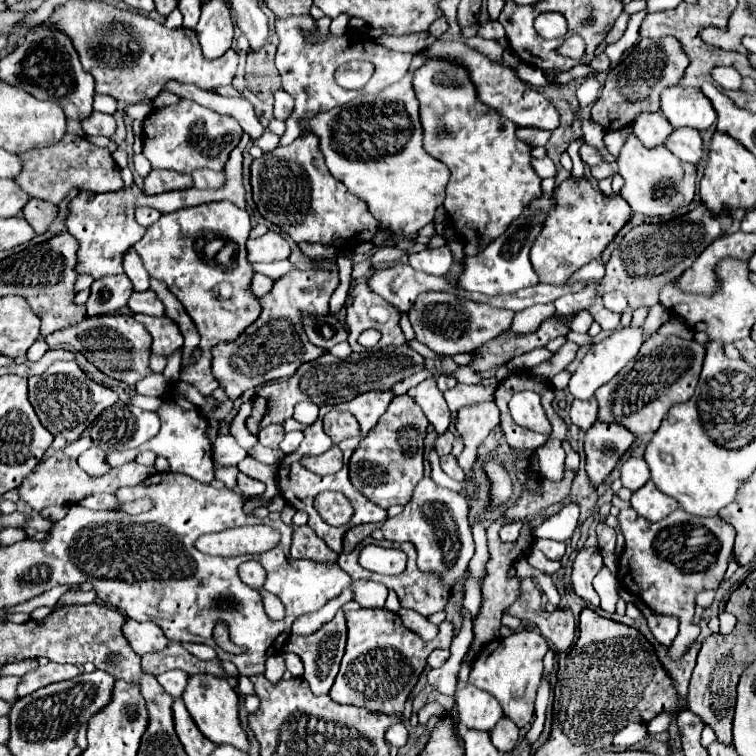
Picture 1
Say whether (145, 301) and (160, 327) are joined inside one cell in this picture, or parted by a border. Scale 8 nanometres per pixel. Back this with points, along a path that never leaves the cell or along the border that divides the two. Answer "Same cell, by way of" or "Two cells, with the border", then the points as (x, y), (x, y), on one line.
Two cells, with the border (132, 313), (143, 313), (148, 314), (149, 316), (158, 317), (163, 317), (164, 315), (166, 315)

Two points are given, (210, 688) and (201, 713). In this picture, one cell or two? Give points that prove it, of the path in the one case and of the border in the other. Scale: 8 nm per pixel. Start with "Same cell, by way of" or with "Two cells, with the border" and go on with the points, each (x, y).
Same cell, by way of (205, 707)

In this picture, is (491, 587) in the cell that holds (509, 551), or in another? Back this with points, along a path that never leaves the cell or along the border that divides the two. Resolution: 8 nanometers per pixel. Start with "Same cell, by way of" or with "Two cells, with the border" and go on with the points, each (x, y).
Same cell, by way of (502, 570)

